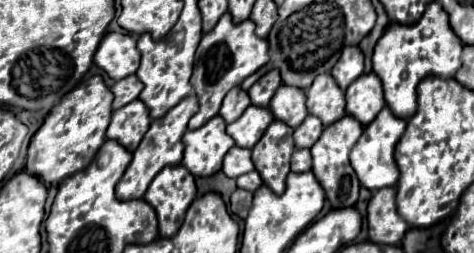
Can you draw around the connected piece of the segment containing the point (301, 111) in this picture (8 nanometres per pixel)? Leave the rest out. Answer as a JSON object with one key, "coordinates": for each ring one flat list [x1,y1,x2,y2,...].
{"coordinates":[[281,85,271,99,269,105,271,113,275,119,287,123,289,127,299,127,303,119,307,117,307,107,305,107,305,91,299,87,289,87]]}

